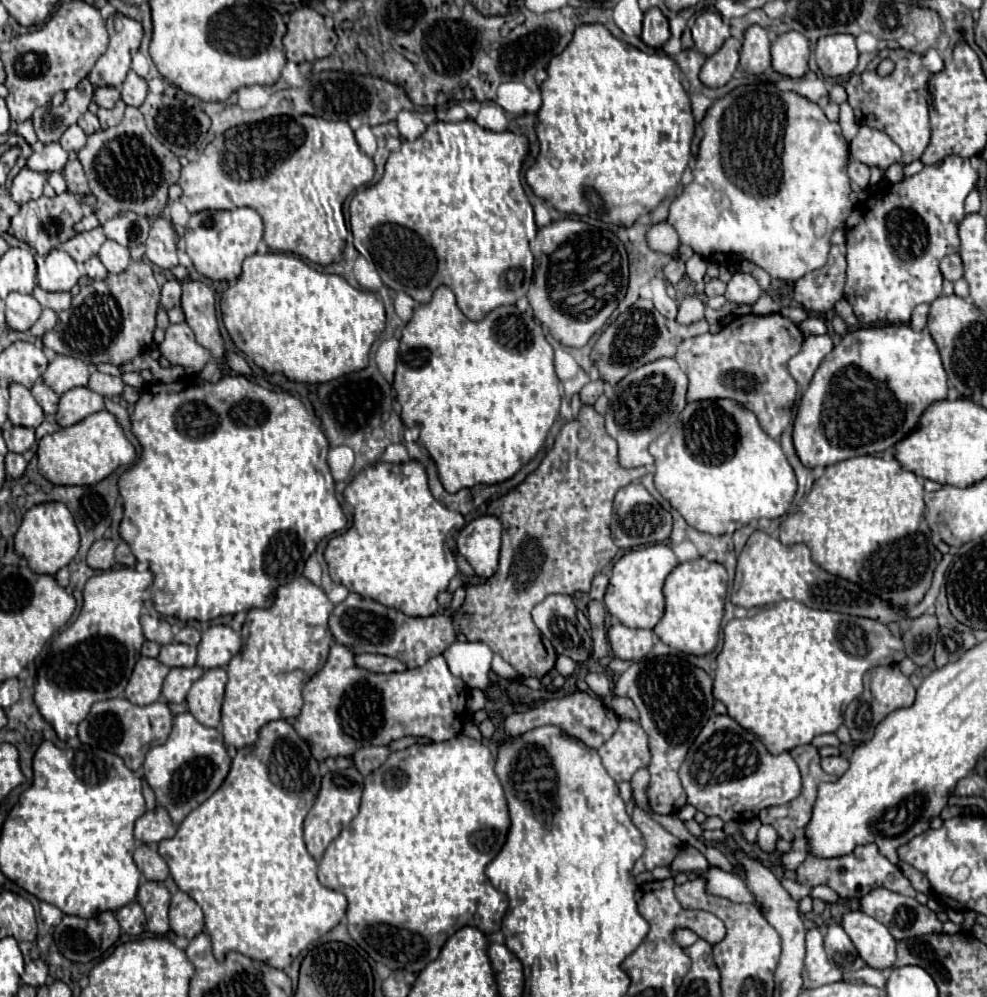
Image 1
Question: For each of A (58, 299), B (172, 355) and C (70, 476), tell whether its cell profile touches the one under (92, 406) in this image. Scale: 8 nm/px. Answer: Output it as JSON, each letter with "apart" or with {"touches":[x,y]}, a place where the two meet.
{"A":"apart","B":"apart","C":{"touches":[82,419]}}

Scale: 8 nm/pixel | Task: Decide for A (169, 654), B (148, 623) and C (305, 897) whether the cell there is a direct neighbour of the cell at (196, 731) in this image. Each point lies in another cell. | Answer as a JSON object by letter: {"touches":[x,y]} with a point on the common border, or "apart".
{"A":"apart","B":"apart","C":{"touches":[209,796]}}

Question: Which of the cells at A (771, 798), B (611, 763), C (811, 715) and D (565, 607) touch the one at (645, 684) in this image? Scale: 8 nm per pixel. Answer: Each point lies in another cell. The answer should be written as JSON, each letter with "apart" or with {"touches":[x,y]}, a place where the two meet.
{"A":{"touches":[686,755]},"B":{"touches":[648,742]},"C":{"touches":[712,688]},"D":"apart"}

